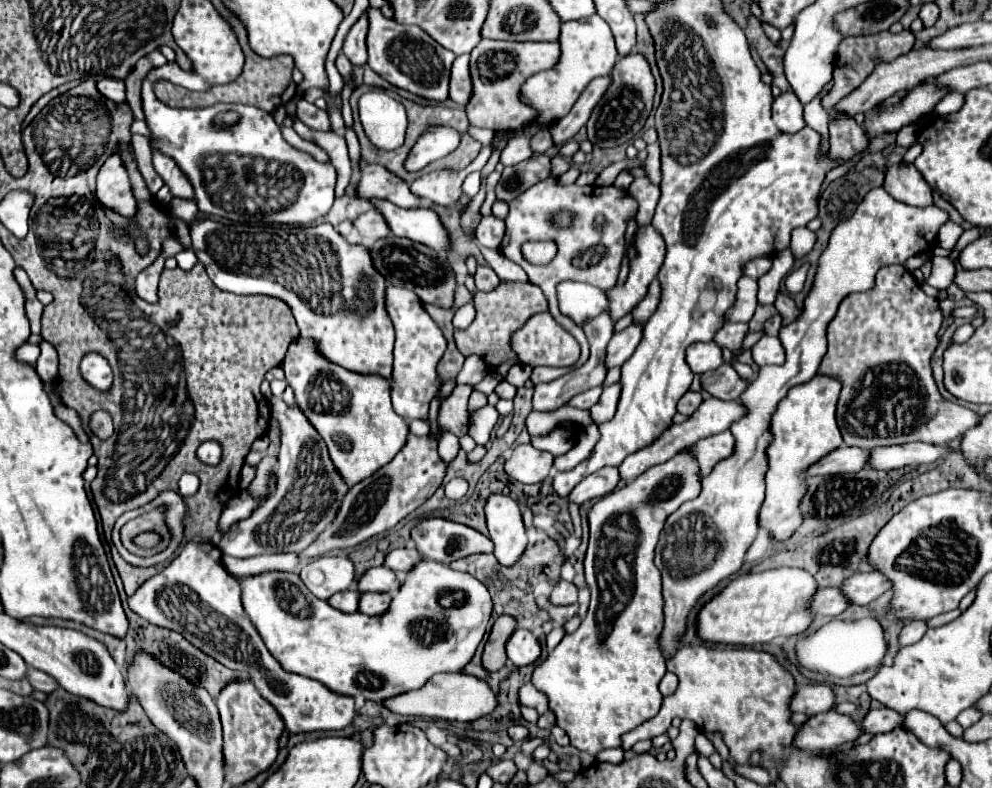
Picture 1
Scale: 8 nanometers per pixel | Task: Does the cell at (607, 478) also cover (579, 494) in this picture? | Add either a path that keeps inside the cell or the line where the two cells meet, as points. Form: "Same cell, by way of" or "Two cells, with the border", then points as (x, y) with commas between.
Same cell, by way of (599, 488)

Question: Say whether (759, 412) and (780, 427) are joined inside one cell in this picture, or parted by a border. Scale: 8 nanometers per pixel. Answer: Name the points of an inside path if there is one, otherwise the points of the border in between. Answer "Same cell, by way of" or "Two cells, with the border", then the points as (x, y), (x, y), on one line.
Two cells, with the border (765, 480), (765, 473), (768, 471), (766, 450), (772, 439), (769, 423), (773, 411), (777, 408), (779, 401), (782, 401), (793, 387), (810, 381)

